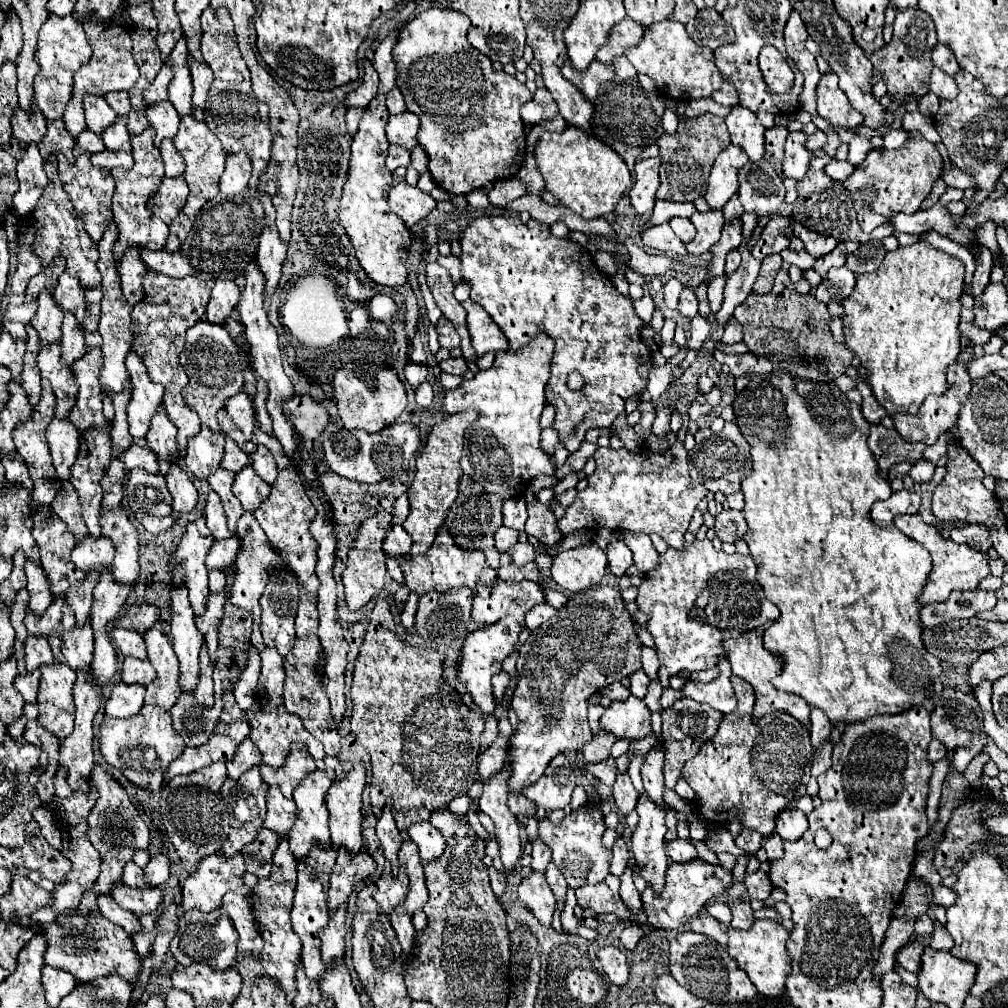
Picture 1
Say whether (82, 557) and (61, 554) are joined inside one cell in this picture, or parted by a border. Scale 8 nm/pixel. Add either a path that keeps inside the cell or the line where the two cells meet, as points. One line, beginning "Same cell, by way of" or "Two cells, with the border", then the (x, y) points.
Two cells, with the border (76, 542), (75, 548), (72, 550), (71, 553), (71, 561), (73, 561), (73, 563), (79, 569), (82, 569), (83, 573), (86, 574)

